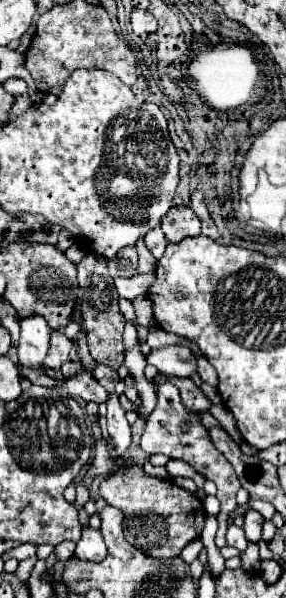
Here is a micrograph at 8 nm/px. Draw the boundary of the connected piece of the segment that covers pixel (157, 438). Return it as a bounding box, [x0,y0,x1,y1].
[141,382,237,548]

